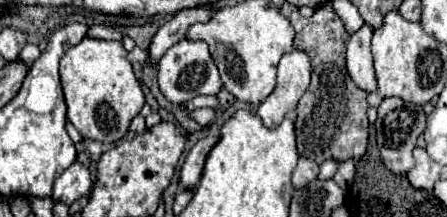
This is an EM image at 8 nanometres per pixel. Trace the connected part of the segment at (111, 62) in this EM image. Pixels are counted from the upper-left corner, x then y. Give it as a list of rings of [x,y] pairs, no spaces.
[[[94,37],[82,39],[82,43],[70,47],[60,59],[60,81],[68,107],[68,121],[88,139],[102,143],[120,141],[130,121],[144,107],[144,93],[126,59],[128,51],[120,41],[102,41]]]

